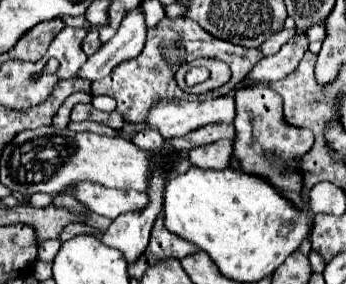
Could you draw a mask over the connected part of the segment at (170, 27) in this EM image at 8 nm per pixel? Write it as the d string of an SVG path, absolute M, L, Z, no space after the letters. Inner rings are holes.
M163 18L163 22L159 22L159 26L151 28L147 32L147 42L143 52L133 58L131 62L121 62L119 66L115 66L115 70L111 70L111 74L103 80L95 80L91 84L91 90L95 96L99 94L107 94L113 96L117 100L117 112L121 112L125 116L127 122L133 124L143 124L147 120L147 114L151 112L151 106L155 102L159 102L159 98L191 98L191 100L211 100L211 98L219 98L225 94L225 86L233 84L233 78L237 78L237 66L239 72L243 68L243 62L259 62L263 58L259 48L243 48L225 40L219 40L211 34L207 34L197 22L193 20L169 20ZM197 58L215 58L215 60L223 60L229 70L231 70L231 80L227 84L223 84L221 88L215 88L207 94L195 96L195 94L185 94L175 80L175 72L181 64L197 60Z

